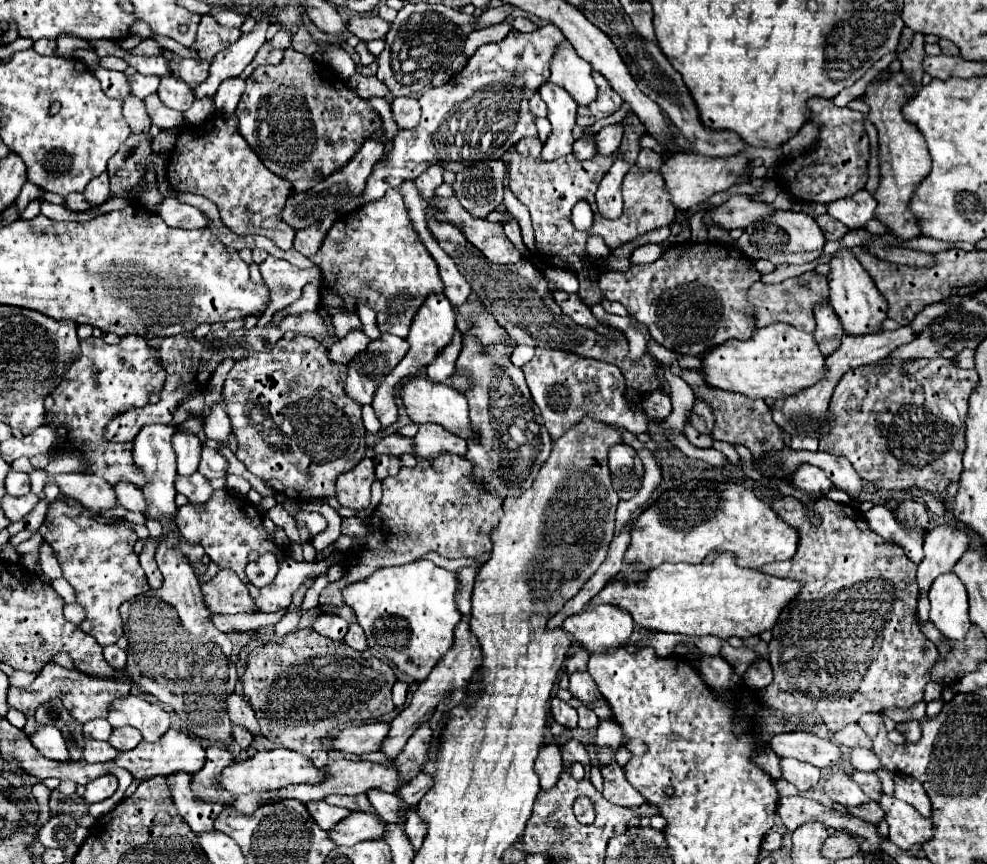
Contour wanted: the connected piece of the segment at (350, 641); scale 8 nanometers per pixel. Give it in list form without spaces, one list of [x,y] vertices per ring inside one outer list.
[[[352,623],[348,627],[348,633],[344,637],[344,643],[356,651],[366,651],[368,649],[368,643],[366,643],[366,637],[362,633],[362,627],[358,623]]]

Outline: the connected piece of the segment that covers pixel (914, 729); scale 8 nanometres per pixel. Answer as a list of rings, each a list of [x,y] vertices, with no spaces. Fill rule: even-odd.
[[[906,721],[904,725],[896,725],[896,729],[904,733],[908,743],[914,743],[914,741],[920,739],[920,725],[918,725],[918,721]]]

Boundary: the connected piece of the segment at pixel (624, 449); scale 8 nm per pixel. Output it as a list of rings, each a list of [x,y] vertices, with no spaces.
[[[624,443],[610,447],[608,467],[618,497],[632,499],[642,487],[642,477],[644,477],[644,465],[636,457],[636,451]]]

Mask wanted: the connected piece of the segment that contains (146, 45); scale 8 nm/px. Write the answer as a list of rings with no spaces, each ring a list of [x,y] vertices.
[[[147,39],[142,40],[135,48],[128,49],[129,52],[133,55],[142,55],[142,56],[162,56],[165,52],[157,43],[154,44],[154,40]]]

